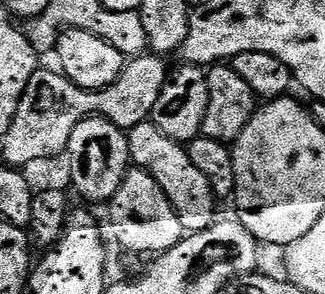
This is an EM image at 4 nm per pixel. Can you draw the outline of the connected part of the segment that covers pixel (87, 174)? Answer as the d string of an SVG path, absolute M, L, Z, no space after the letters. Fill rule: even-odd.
M91 116L80 122L70 134L64 152L66 157L68 156L70 180L75 190L86 201L94 204L109 203L121 188L132 166L127 133L100 116Z

